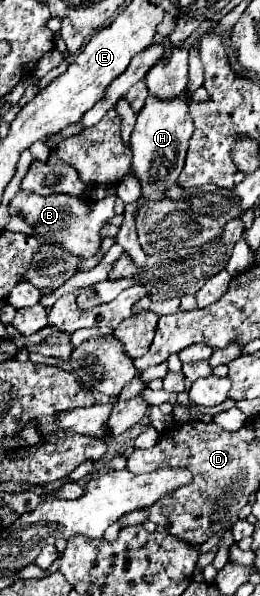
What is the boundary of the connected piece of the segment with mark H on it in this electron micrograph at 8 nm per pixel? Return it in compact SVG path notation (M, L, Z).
M147 97L145 107L139 111L137 115L137 123L135 129L131 133L131 151L133 151L133 159L131 159L131 175L137 177L137 181L141 183L141 197L145 201L161 201L167 197L167 189L171 189L179 175L183 173L183 165L185 165L185 155L187 155L187 141L193 133L193 121L187 115L187 97L175 97L173 101L161 101L157 97Z

